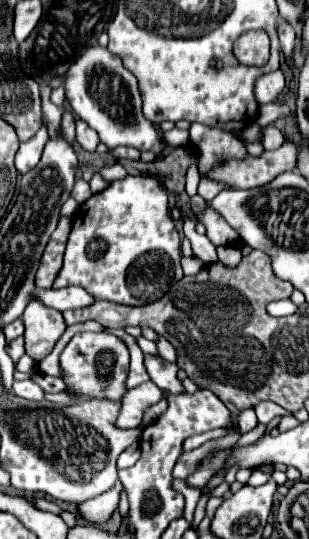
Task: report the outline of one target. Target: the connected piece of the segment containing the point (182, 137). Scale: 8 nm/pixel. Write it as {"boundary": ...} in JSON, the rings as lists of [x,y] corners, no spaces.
{"boundary":[[[173,128],[169,132],[163,134],[167,146],[171,148],[179,148],[179,146],[187,146],[189,144],[189,132],[187,130],[179,130],[179,128]]]}

